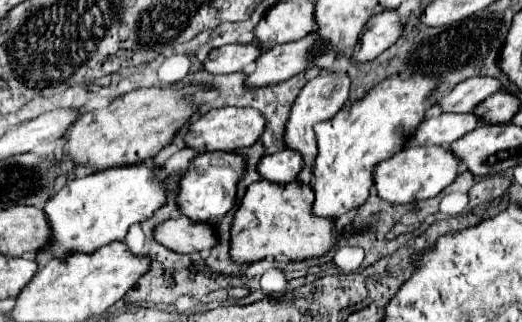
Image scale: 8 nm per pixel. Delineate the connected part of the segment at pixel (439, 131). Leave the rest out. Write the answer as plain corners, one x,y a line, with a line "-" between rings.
441,114
437,118
427,118
411,136
413,144
419,146
449,146
467,132
475,130
481,122
477,114

